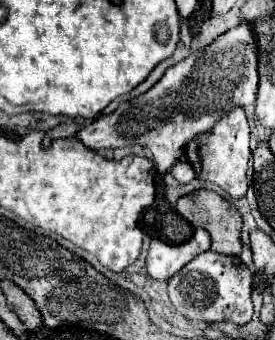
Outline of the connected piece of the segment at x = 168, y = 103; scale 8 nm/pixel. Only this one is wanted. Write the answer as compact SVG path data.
M240 22L236 28L216 38L206 50L192 52L188 58L168 68L162 80L156 86L152 86L146 94L130 102L120 102L120 106L112 114L102 114L92 124L80 128L76 132L76 138L90 150L122 148L122 146L140 144L154 154L154 164L158 172L164 174L180 158L180 152L182 152L180 148L184 148L184 144L196 138L198 134L208 132L220 120L220 116L232 108L232 104L242 106L242 108L254 104L256 90L258 90L258 58L256 58L254 34L246 22Z

